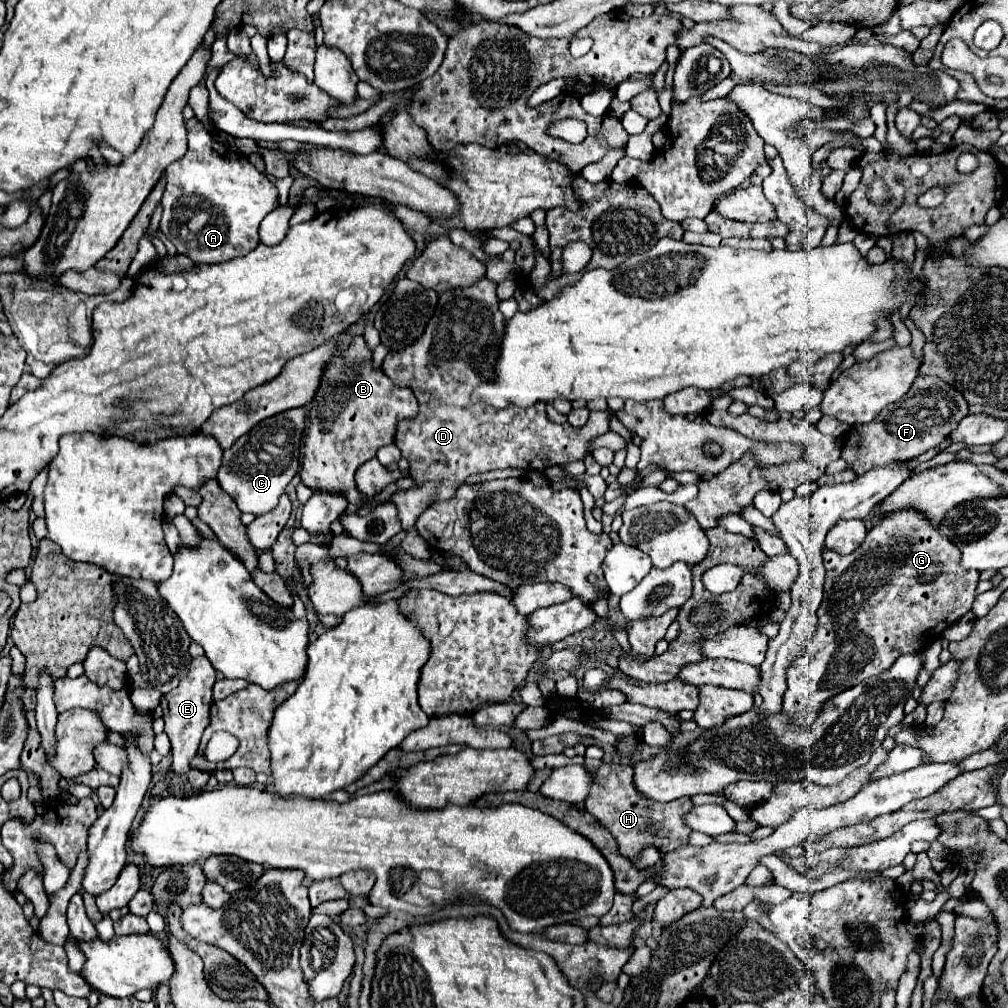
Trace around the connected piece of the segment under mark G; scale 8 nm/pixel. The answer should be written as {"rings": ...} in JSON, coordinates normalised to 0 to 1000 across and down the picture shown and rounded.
{"rings":[[[889,507],[879,511],[843,551],[831,551],[817,543],[815,553],[819,578],[817,594],[812,604],[810,632],[806,638],[798,640],[796,650],[790,652],[782,664],[782,684],[776,697],[776,705],[786,717],[796,721],[808,717],[808,711],[812,711],[819,693],[851,680],[855,674],[873,670],[883,664],[883,658],[893,650],[911,648],[933,634],[938,622],[962,606],[970,580],[970,566],[956,566],[952,563],[952,547],[911,507]]]}

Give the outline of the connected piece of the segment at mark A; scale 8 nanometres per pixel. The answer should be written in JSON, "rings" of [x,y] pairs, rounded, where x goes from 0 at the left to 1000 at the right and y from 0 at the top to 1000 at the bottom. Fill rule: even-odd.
{"rings":[[[194,116],[185,120],[185,128],[185,154],[165,166],[159,227],[175,243],[177,253],[185,253],[192,261],[222,261],[244,253],[258,241],[256,225],[276,203],[276,188],[240,154],[220,152],[216,140]]]}

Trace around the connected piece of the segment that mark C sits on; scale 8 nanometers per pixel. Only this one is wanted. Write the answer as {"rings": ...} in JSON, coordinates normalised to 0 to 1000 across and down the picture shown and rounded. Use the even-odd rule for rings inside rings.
{"rings":[[[298,404],[288,406],[256,420],[256,424],[248,426],[240,436],[232,439],[232,443],[222,447],[220,463],[216,467],[214,477],[234,497],[240,509],[260,511],[274,503],[284,481],[296,467],[302,422],[304,422],[302,406]],[[246,447],[254,447],[254,457],[246,457]]]}

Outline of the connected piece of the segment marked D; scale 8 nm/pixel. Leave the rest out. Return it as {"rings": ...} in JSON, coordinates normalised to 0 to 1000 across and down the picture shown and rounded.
{"rings":[[[480,275],[466,285],[435,291],[435,305],[423,328],[415,338],[403,344],[403,348],[383,352],[379,360],[381,370],[395,380],[403,380],[417,400],[415,414],[399,418],[393,428],[393,441],[399,453],[405,455],[409,475],[415,483],[395,487],[387,493],[395,505],[399,525],[403,527],[399,545],[413,555],[427,555],[427,543],[413,527],[415,511],[433,495],[446,495],[464,471],[502,463],[528,469],[544,461],[579,455],[585,449],[585,436],[591,436],[605,424],[601,408],[587,408],[583,420],[571,426],[563,420],[546,420],[540,400],[532,400],[524,406],[504,402],[498,408],[490,408],[482,402],[466,402],[466,388],[490,374],[500,320],[494,309],[492,281]]]}

